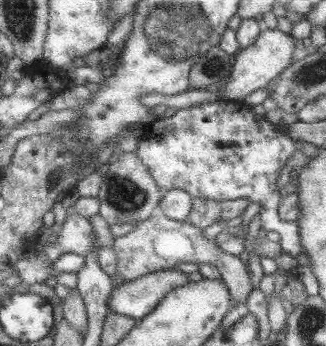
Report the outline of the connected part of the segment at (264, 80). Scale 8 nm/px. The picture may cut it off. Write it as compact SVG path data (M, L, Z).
M263 27L250 46L239 49L234 57L232 57L233 66L230 70L230 75L228 75L228 79L226 79L223 85L220 100L243 101L250 93L259 88L266 87L292 63L294 48L294 40L290 36L290 33L281 32L276 27L273 29Z

